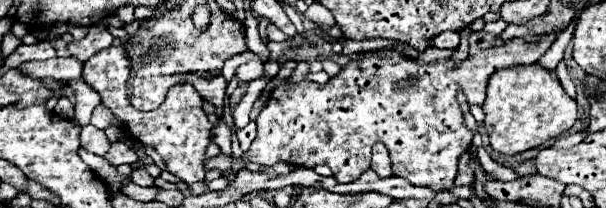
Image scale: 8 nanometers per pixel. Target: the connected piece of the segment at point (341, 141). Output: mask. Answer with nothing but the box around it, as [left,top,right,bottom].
[246,34,556,190]

